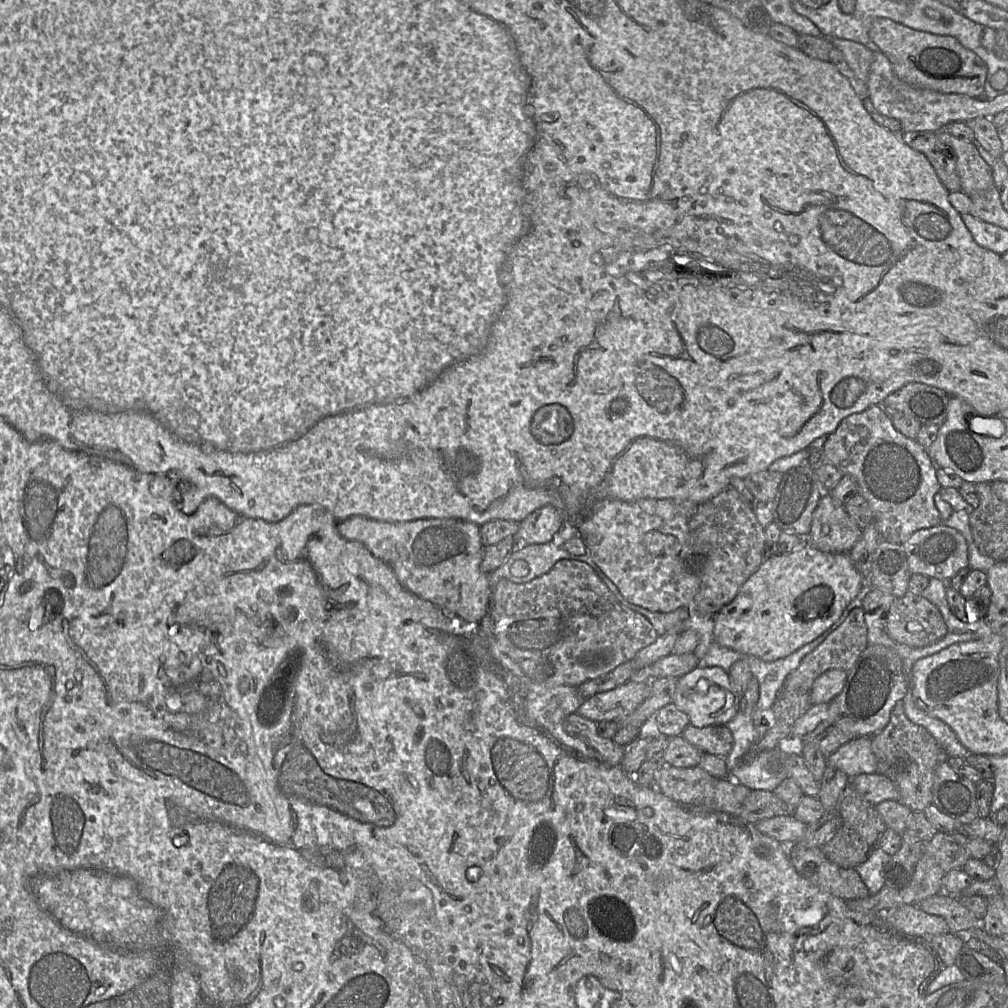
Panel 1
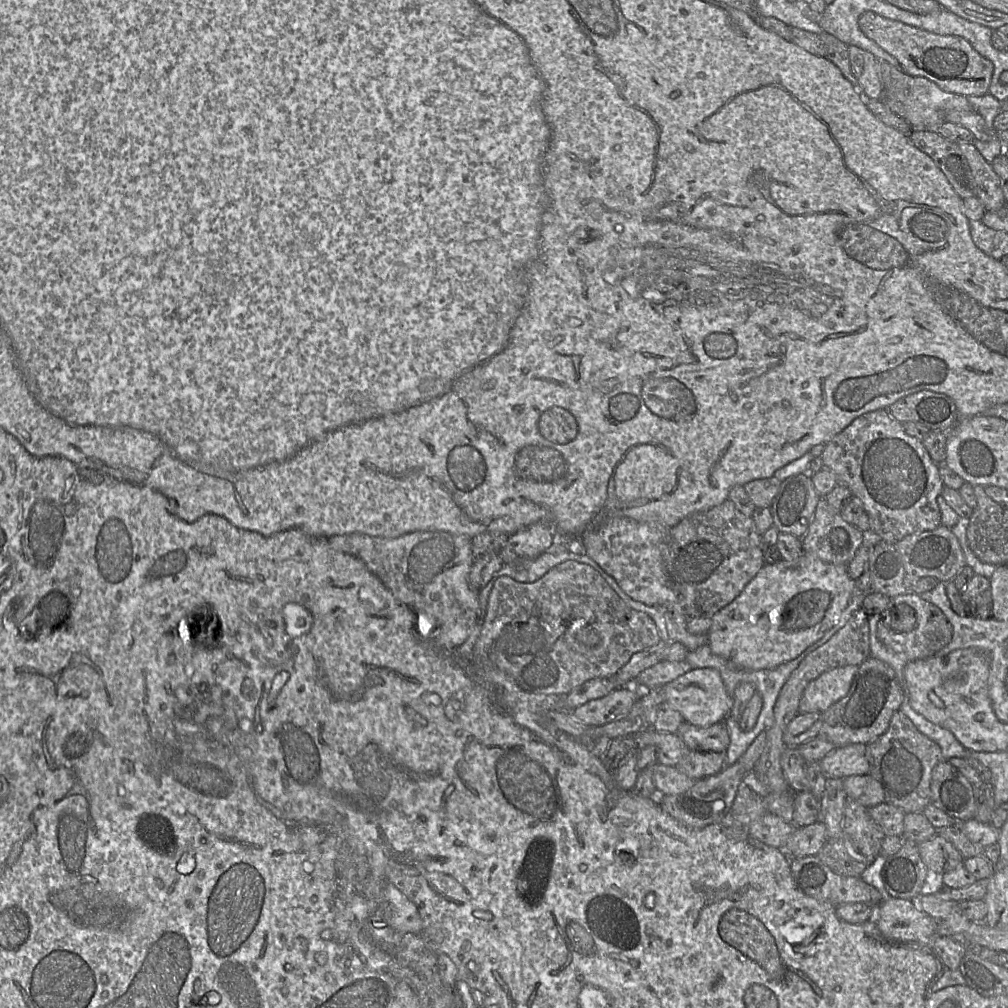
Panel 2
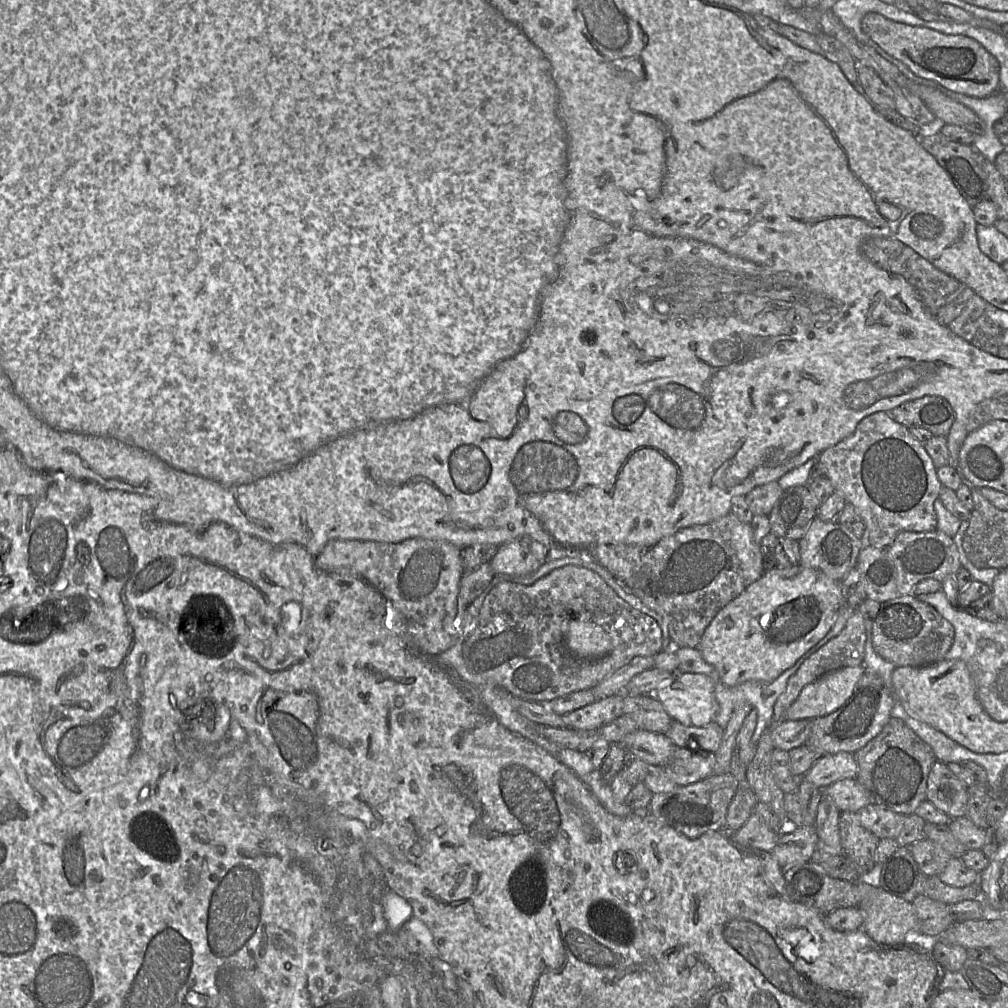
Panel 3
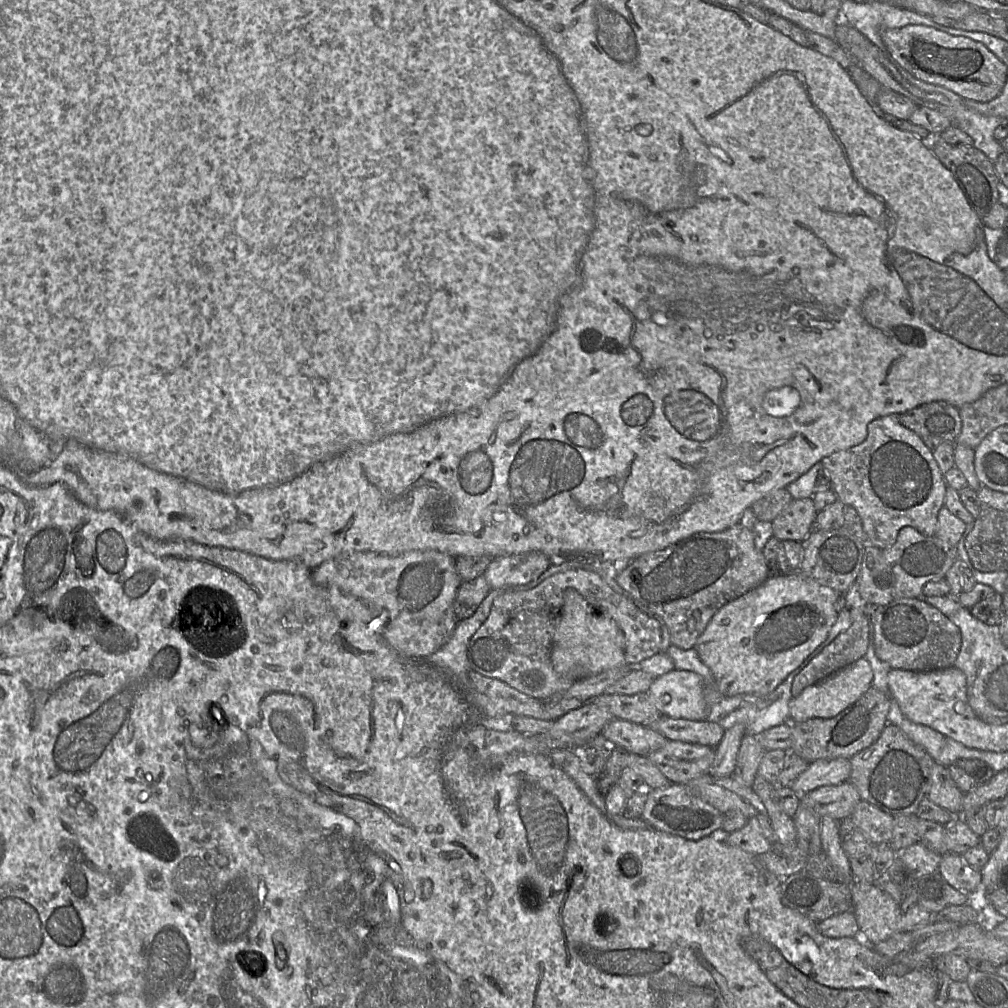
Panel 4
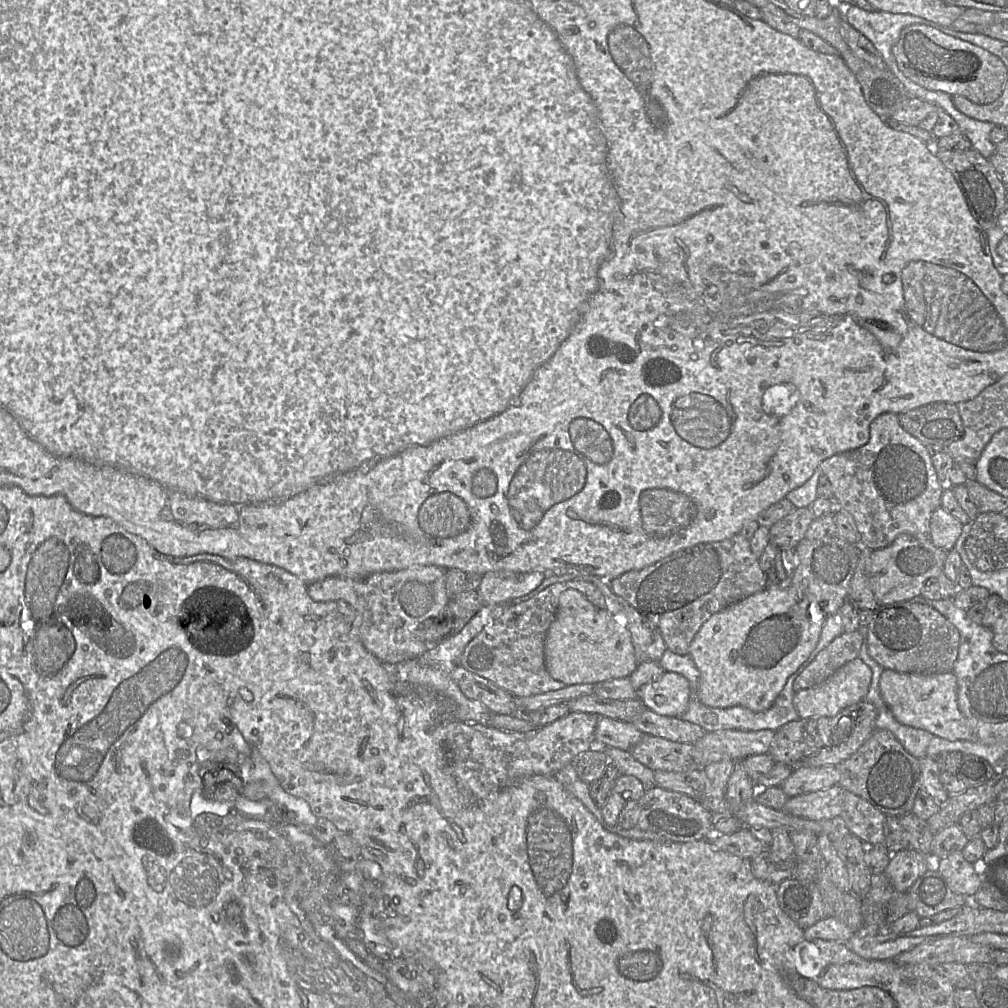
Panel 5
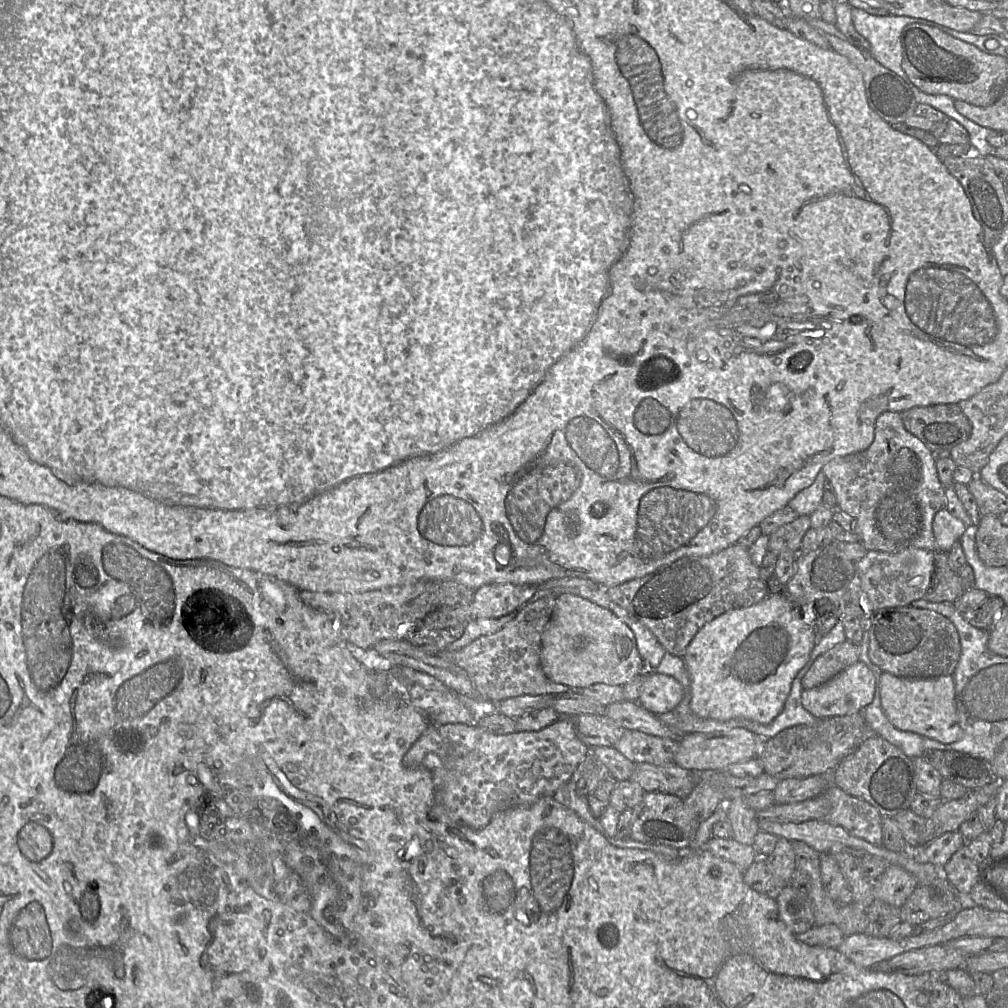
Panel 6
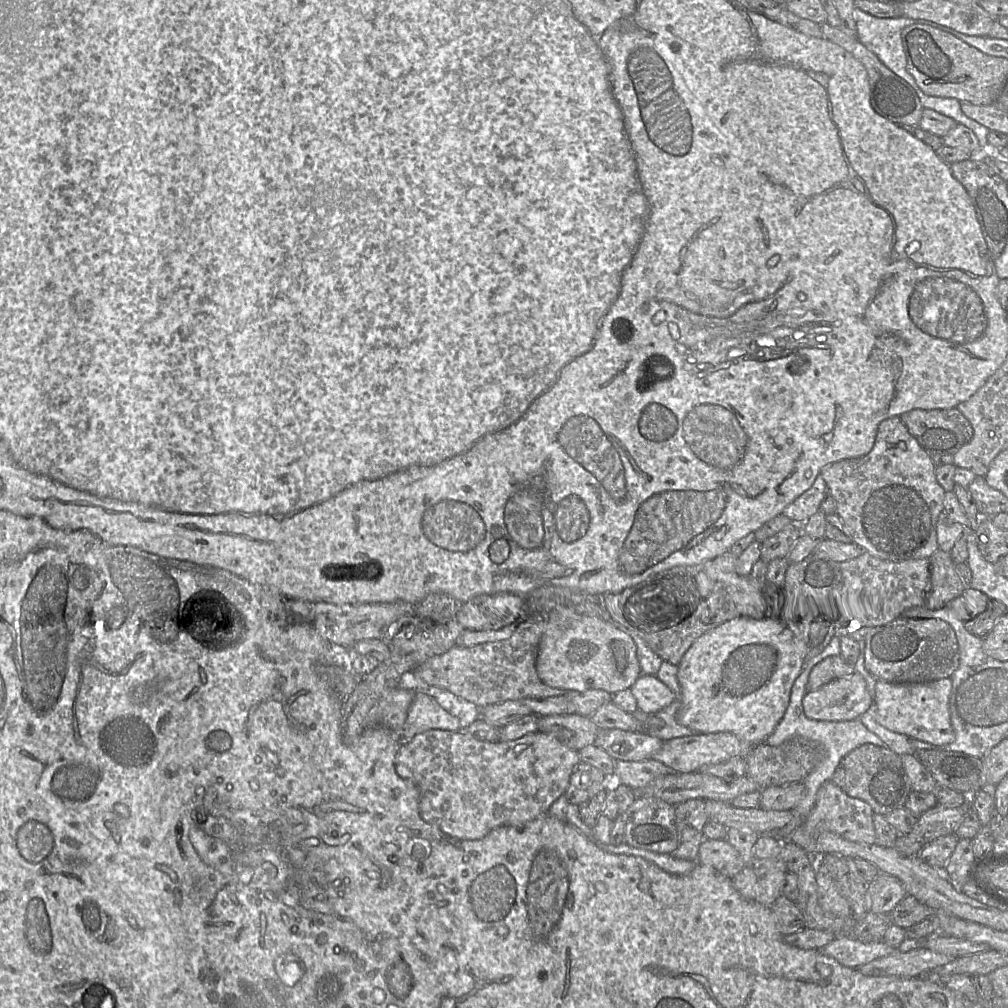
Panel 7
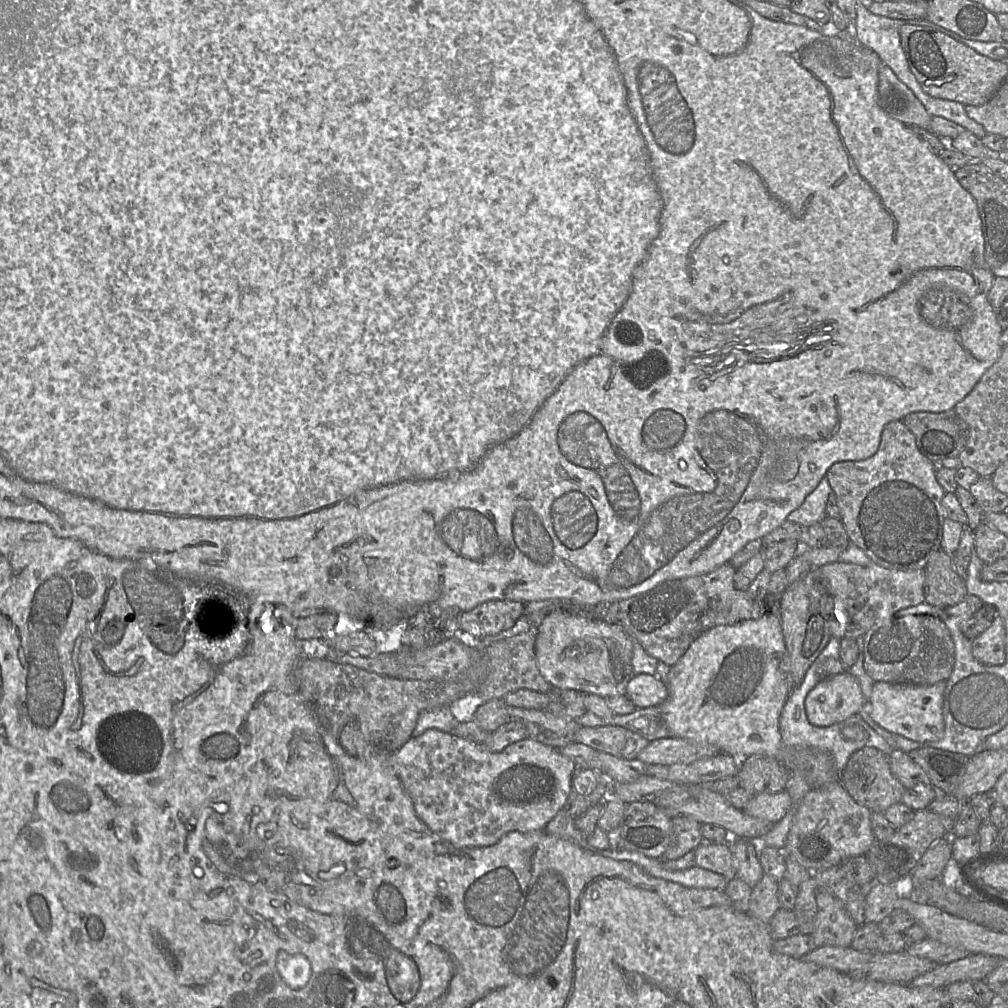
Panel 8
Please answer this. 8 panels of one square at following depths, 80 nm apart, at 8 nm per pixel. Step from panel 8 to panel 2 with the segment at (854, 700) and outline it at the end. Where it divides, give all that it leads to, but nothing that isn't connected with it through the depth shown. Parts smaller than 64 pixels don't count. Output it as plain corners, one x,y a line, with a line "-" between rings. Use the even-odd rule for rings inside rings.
858,666
838,667
812,680
800,699
798,713
825,712
847,695
857,670

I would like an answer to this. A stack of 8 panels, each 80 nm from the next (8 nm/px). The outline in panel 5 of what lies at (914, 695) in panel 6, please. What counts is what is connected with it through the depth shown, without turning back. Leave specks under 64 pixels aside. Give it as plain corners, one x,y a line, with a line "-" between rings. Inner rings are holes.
884,669
880,679
881,695
894,717
903,725
926,730
950,741
982,743
958,705
958,683
953,671
939,674
900,673

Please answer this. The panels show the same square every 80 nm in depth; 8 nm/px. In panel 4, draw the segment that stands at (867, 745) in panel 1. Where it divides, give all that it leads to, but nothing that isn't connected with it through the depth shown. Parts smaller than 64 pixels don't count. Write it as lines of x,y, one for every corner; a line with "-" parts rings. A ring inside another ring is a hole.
819,759
810,763
788,787
799,795
804,795
823,786
845,783
849,780
850,774
850,759

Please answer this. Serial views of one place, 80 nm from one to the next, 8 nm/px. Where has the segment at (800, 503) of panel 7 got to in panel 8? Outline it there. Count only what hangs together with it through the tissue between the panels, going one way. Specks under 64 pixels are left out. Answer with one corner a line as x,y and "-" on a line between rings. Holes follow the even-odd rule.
824,476
818,486
807,495
798,508
788,515
787,519
802,527
809,527
812,524
821,522
826,517
825,507
831,492
832,488
829,481

